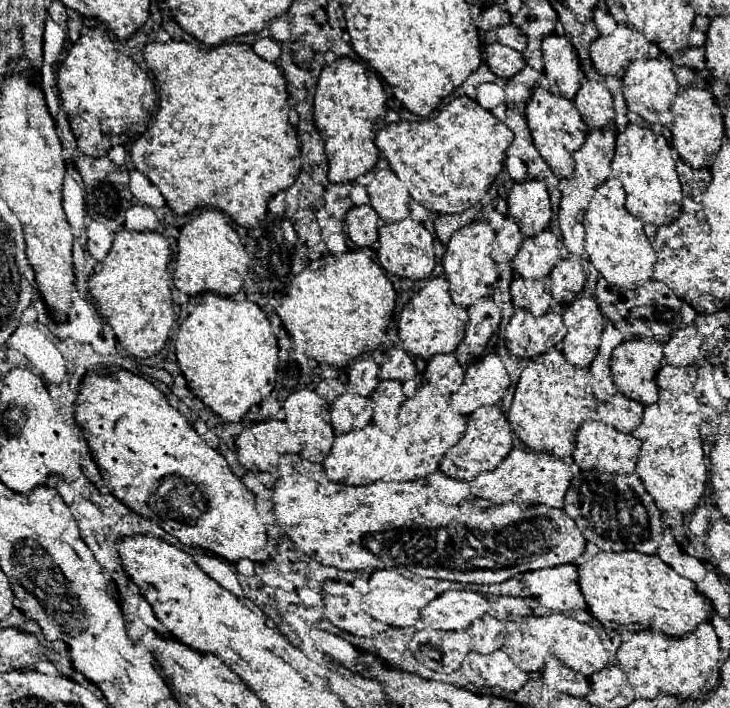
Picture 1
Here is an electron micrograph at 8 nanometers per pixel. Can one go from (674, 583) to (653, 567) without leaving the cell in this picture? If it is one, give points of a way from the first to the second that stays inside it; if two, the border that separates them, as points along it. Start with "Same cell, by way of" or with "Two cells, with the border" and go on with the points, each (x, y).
Same cell, by way of (673, 583)

